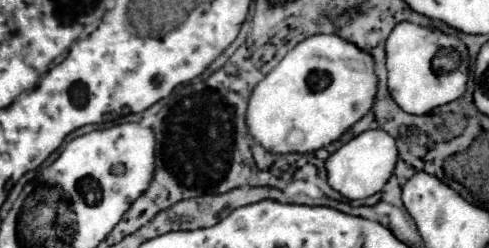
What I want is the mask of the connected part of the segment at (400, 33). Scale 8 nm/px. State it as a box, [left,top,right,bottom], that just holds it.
[385,22,469,114]

